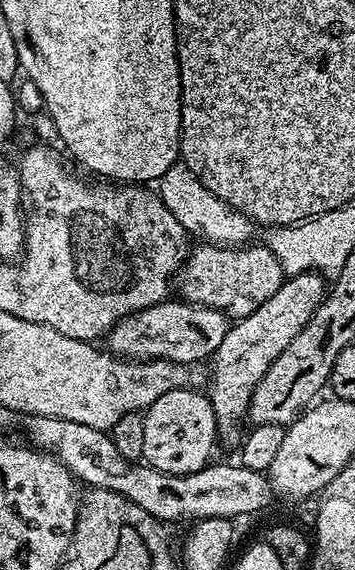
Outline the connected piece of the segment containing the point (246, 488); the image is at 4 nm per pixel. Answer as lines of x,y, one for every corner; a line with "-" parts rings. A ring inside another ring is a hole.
22,415
20,421
29,446
55,455
87,488
99,487
120,493
159,521
197,521
208,517
233,520
234,515
254,515
264,510
270,498
276,495
269,478
263,472
253,471
237,462
214,461
196,473
173,475
145,462
120,457
120,449
116,449
109,434
100,429
92,429
92,425
80,425
80,421
64,421
60,417
47,415

